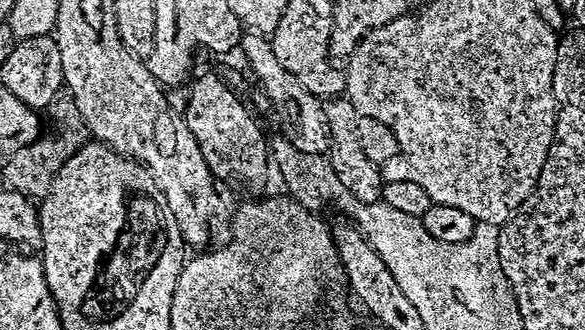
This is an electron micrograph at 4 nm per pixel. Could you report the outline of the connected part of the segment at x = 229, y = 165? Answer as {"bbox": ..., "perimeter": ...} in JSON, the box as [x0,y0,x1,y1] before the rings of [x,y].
{"bbox":[184,75,272,187],"perimeter":[[[202,75],[196,79],[189,84],[190,100],[186,103],[184,118],[196,145],[200,145],[200,153],[204,153],[204,161],[208,161],[208,169],[218,181],[227,179],[242,187],[260,186],[266,179],[266,170],[272,167],[268,135],[262,132],[249,109],[220,76]]]}

